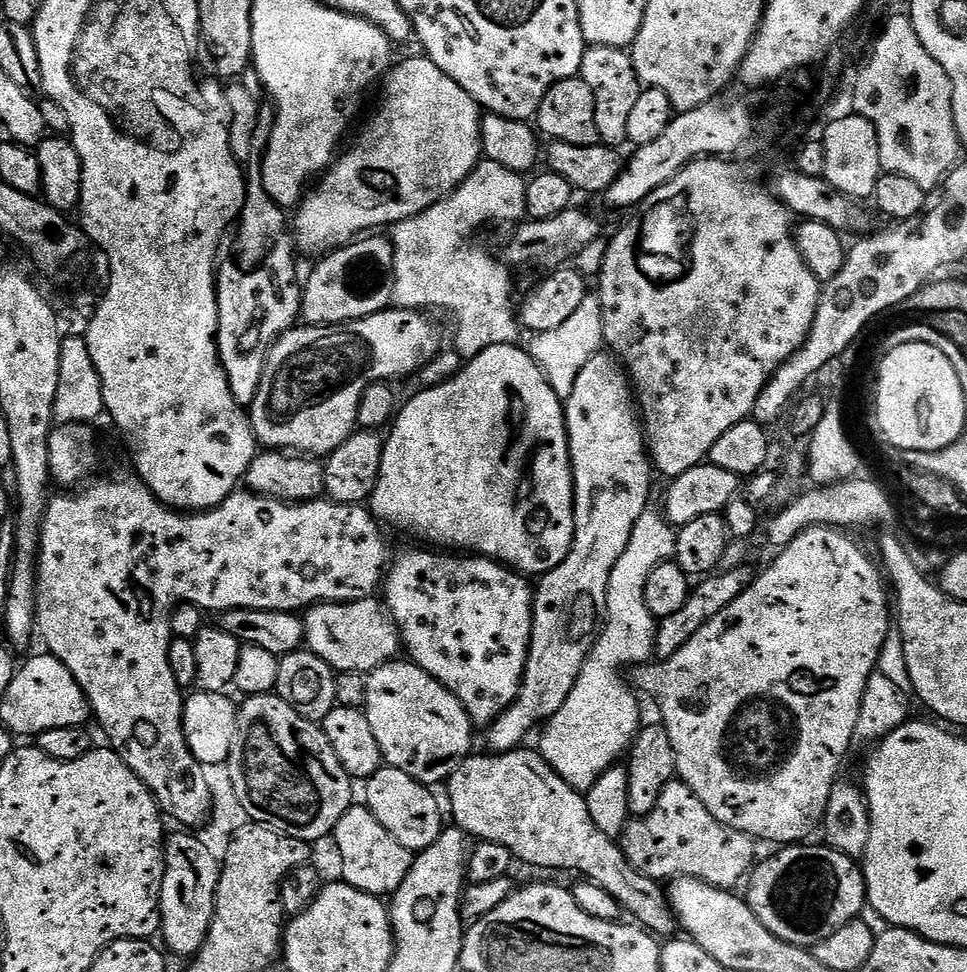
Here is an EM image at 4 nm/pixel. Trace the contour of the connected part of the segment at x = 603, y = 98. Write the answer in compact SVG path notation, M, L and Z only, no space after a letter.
M597 44L585 47L579 79L584 80L586 86L590 86L590 94L594 94L594 123L598 125L600 143L610 148L627 145L628 120L633 107L638 103L638 94L642 91L631 55L623 48Z

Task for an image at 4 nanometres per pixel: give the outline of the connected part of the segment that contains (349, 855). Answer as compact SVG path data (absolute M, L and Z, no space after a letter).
M353 803L351 808L342 814L334 833L336 848L340 851L340 872L343 883L354 886L371 896L391 897L402 886L406 874L410 874L414 853L398 838L393 838L390 830L374 818L374 814L363 803Z

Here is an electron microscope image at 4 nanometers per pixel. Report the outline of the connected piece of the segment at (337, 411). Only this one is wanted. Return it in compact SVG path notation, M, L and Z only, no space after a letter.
M390 307L378 314L370 314L366 318L357 320L347 320L345 324L309 324L307 326L293 326L277 339L268 352L268 361L262 370L262 382L258 386L258 394L254 402L250 405L250 419L252 422L252 432L257 441L268 450L295 450L300 454L307 454L313 458L327 457L342 442L346 442L352 433L357 431L358 406L362 402L362 394L371 384L382 384L385 382L396 382L399 376L408 376L415 368L423 366L427 360L432 360L440 352L440 336L436 333L436 328L427 320L423 311L414 308Z

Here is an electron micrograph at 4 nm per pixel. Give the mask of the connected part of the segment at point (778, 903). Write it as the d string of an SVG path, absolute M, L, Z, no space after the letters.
M812 843L789 844L773 851L776 853L769 860L761 859L747 881L749 884L746 893L748 904L762 922L762 926L770 930L770 934L809 950L822 942L822 938L830 938L830 934L835 934L840 927L846 926L846 922L857 919L863 913L868 899L868 885L864 882L861 865L837 848L829 848L827 843Z

